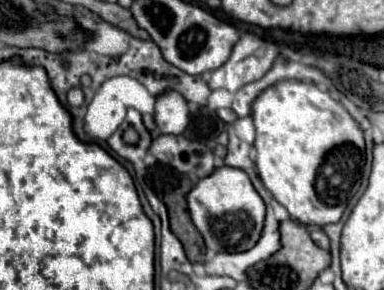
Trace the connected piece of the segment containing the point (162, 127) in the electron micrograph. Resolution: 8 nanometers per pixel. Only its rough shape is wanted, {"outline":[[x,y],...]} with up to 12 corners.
{"outline":[[174,90],[156,98],[154,120],[162,134],[182,134],[188,102]]}

